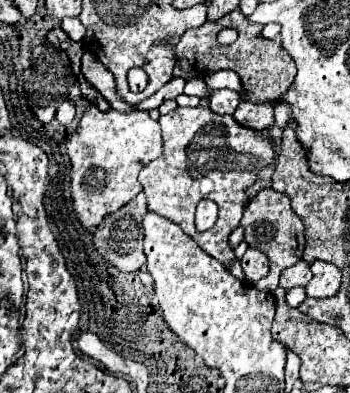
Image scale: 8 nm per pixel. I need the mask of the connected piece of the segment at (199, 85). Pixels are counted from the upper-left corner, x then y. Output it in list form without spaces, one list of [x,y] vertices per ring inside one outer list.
[[[193,78],[185,84],[185,94],[191,94],[191,96],[207,96],[207,86],[205,86],[205,80],[203,78]]]

